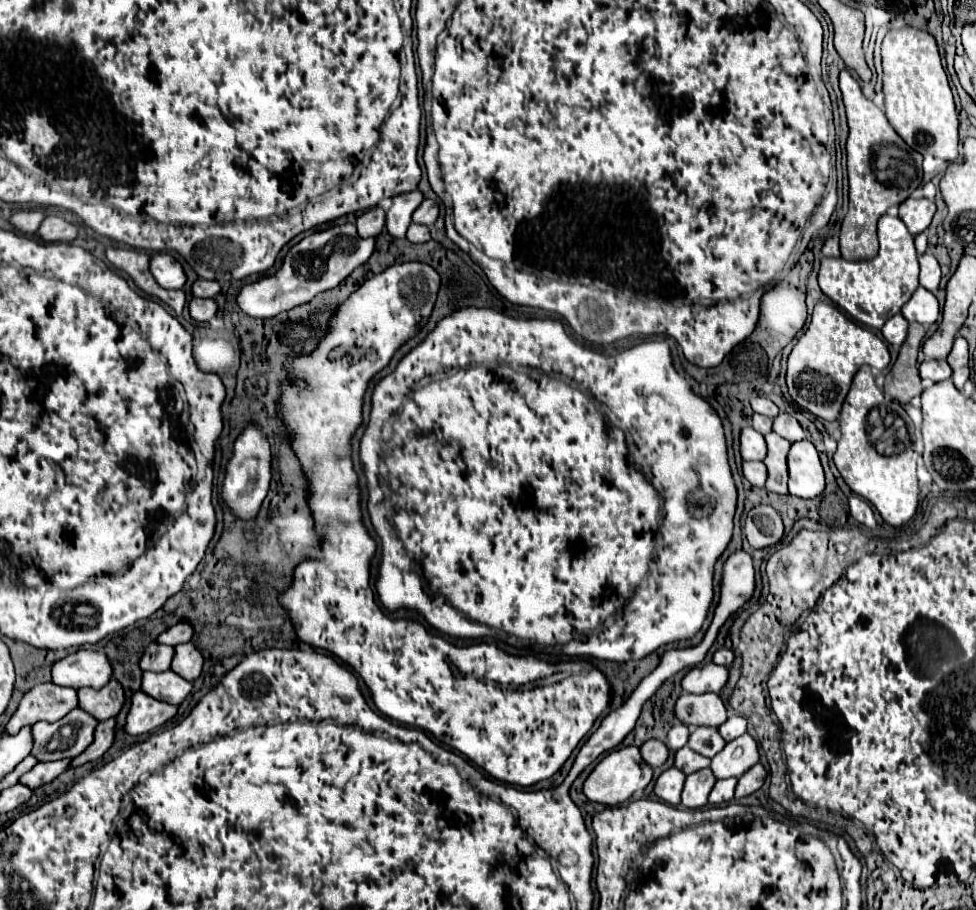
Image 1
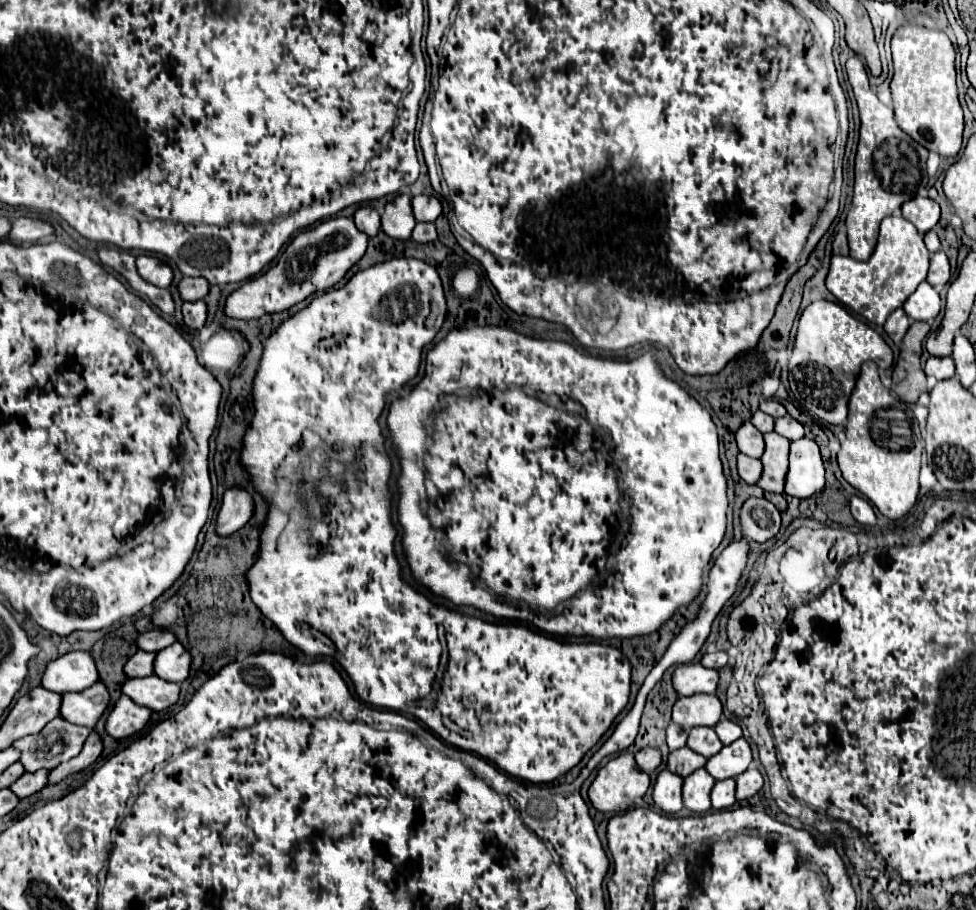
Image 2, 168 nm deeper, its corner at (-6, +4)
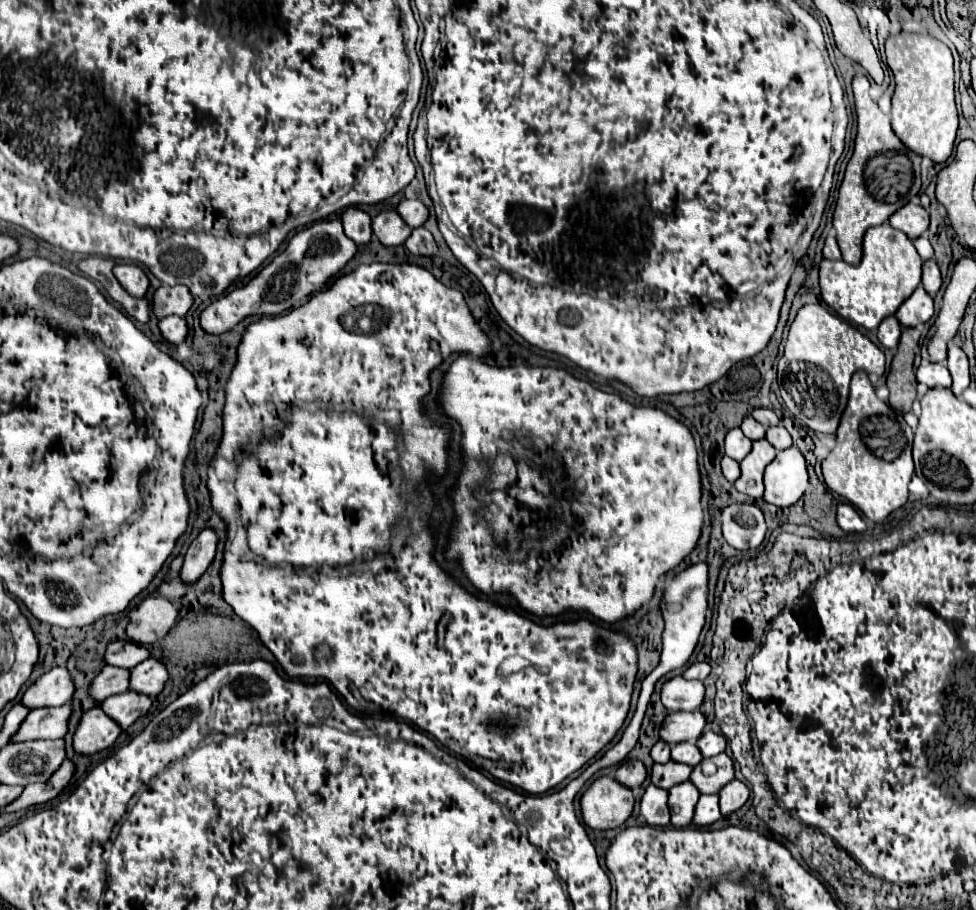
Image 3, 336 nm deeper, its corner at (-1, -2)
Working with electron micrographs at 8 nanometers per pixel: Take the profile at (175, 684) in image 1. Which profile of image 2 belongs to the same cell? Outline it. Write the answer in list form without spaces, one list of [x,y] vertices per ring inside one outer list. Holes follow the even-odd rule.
[[[147,676],[147,678],[131,678],[123,682],[121,694],[127,694],[137,706],[145,706],[149,710],[165,710],[179,698],[179,684],[163,682],[161,678]]]

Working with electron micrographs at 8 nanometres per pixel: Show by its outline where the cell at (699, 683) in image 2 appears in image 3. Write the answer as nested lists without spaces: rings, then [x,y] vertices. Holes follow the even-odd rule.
[[[674,676],[662,686],[662,704],[668,708],[668,712],[698,710],[702,700],[704,700],[704,684],[698,680]]]

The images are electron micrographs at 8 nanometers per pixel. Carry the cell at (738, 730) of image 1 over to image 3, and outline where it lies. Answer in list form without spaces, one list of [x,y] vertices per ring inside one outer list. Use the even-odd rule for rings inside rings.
[[[706,730],[706,732],[698,738],[696,746],[700,748],[700,752],[702,752],[704,758],[710,758],[710,756],[716,756],[716,754],[724,752],[726,746],[728,746],[728,742],[726,742],[726,738],[724,738],[722,734],[716,734],[716,732],[712,732],[712,730]]]

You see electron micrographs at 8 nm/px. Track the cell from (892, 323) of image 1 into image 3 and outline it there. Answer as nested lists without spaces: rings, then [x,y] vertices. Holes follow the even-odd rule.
[[[890,316],[890,318],[884,318],[878,326],[878,340],[882,346],[886,346],[888,350],[894,350],[898,346],[898,340],[900,340],[900,334],[902,334],[902,326],[898,324],[896,316]]]

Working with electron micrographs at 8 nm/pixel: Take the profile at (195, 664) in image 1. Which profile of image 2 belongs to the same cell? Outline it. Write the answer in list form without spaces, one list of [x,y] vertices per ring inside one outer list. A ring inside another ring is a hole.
[[[175,642],[155,654],[153,672],[165,682],[181,684],[189,676],[189,666],[191,666],[189,652],[179,642]]]

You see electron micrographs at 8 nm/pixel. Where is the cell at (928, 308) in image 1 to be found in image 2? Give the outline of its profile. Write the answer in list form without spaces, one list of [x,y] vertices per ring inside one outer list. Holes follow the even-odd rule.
[[[921,282],[917,286],[917,290],[903,304],[903,310],[907,312],[909,318],[927,322],[927,320],[933,320],[939,314],[939,310],[941,310],[941,298],[931,288],[929,282]]]

